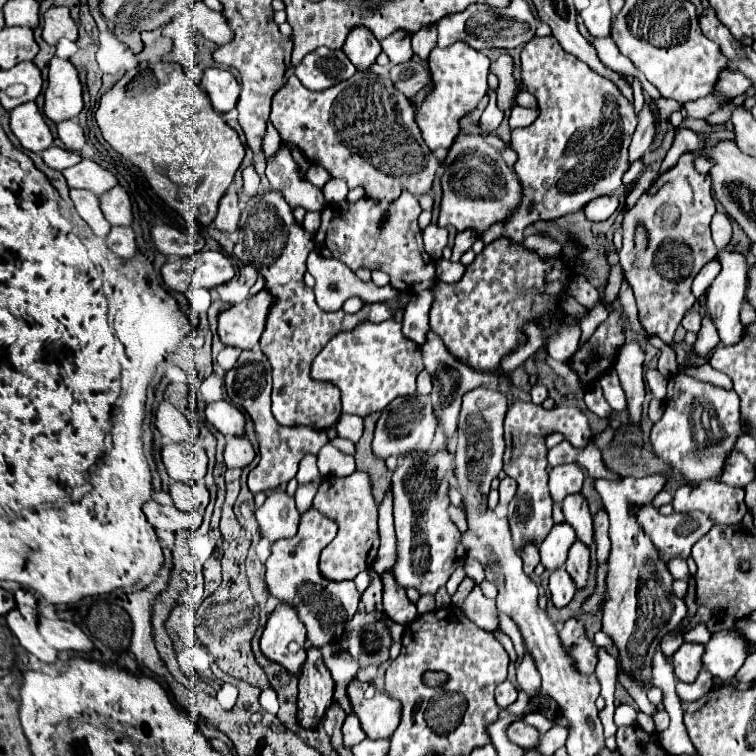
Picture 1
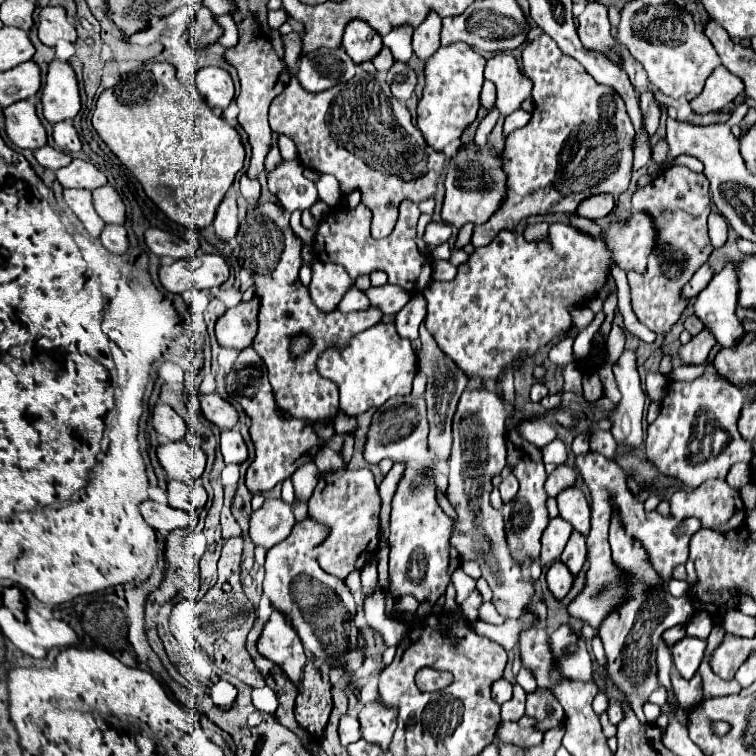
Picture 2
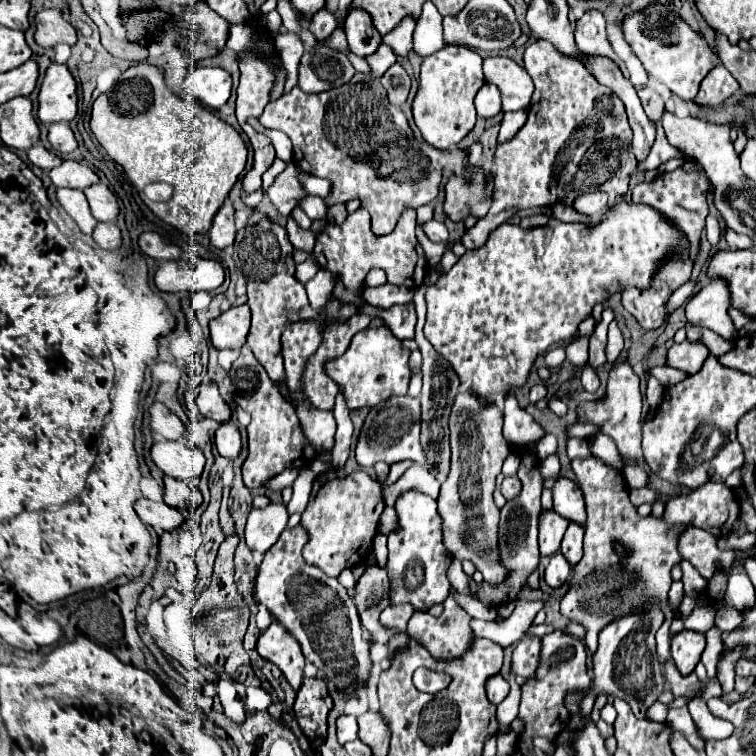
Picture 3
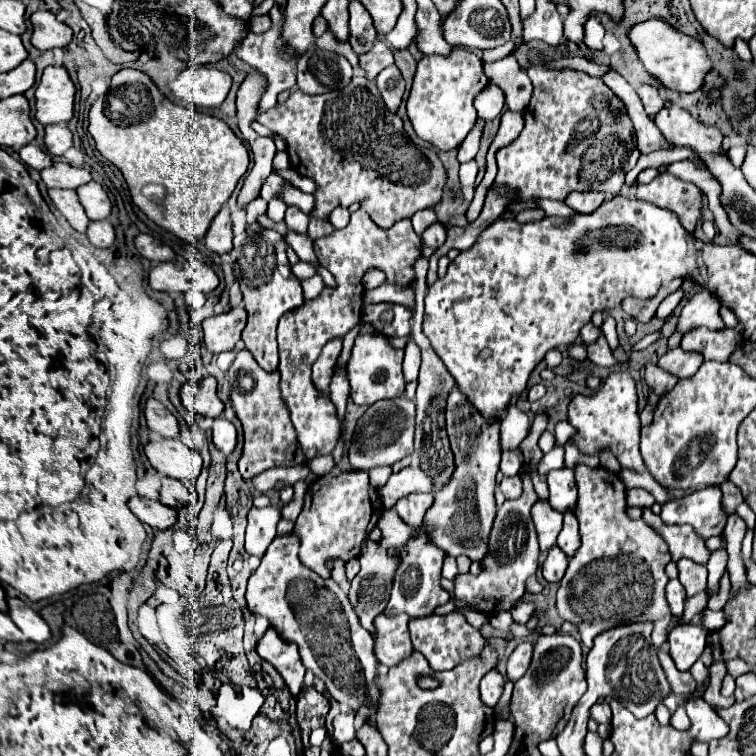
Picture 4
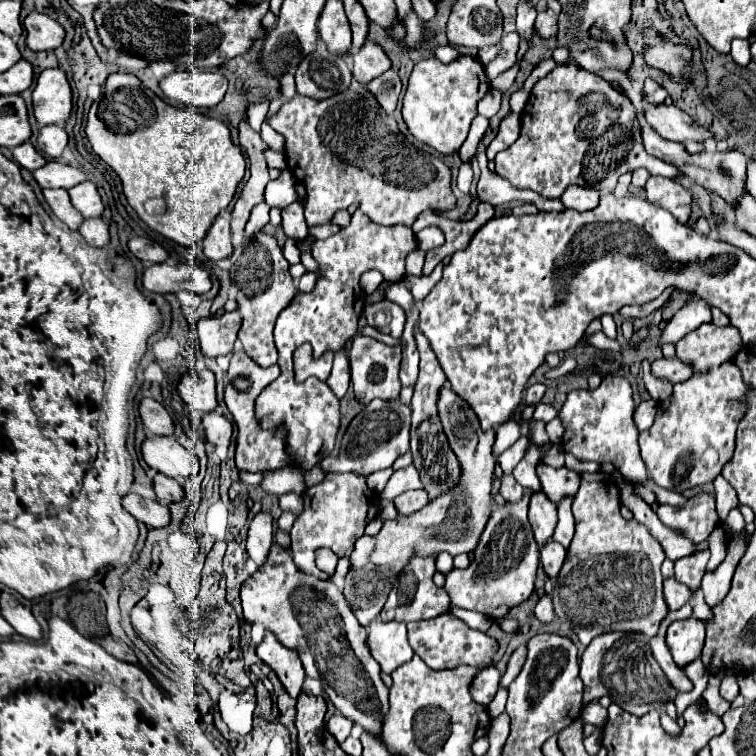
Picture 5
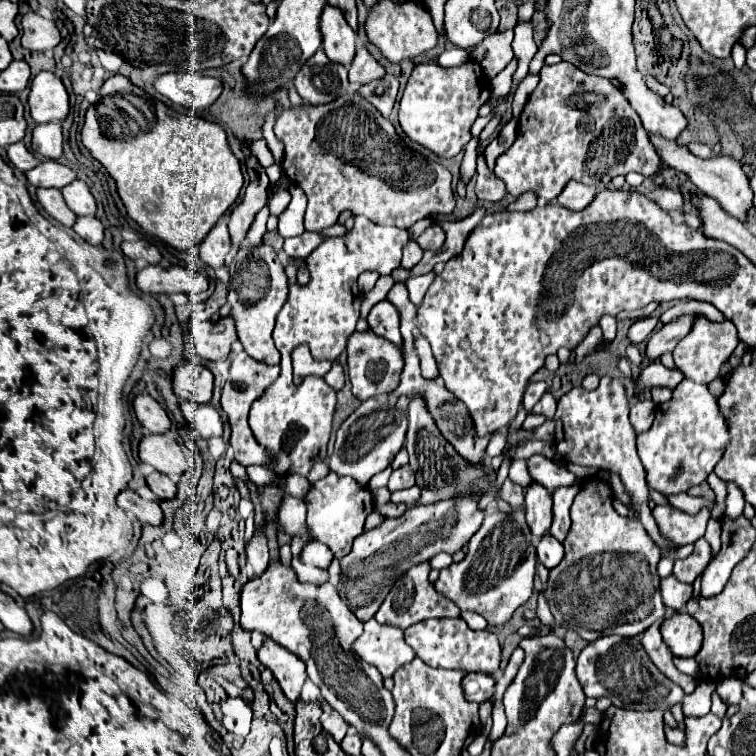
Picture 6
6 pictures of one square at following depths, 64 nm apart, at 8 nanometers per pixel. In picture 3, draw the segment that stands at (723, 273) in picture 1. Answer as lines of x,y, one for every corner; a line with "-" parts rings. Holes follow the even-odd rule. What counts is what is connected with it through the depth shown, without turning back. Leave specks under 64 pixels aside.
714,278
686,302
686,320
710,328
722,338
736,338
736,328
726,314
728,306
728,288
724,288
722,280

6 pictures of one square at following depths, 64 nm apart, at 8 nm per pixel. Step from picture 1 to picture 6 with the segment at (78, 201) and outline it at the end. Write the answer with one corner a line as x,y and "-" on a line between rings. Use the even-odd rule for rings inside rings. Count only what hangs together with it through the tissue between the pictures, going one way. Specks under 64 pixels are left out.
38,188
36,190
36,198
38,202
42,204
42,208
54,218
58,220
60,224
64,226
72,226
74,220
76,220
76,214
64,204
62,196
60,196
60,190
56,188

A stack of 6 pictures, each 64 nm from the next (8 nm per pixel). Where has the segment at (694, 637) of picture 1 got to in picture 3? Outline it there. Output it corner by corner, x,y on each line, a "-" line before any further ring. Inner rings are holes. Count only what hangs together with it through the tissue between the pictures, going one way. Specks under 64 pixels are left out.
710,606
706,608
696,608
686,620
686,628
688,630
696,630
696,632
706,632
712,628
712,620
714,620
714,610

